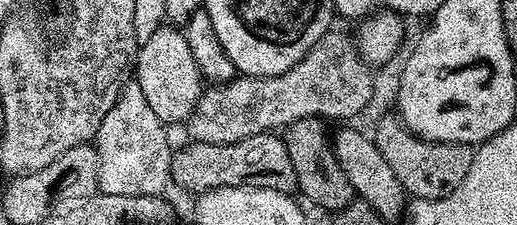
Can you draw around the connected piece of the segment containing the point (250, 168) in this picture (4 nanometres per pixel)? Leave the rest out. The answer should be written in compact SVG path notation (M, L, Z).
M275 134L250 136L241 142L197 142L184 143L184 148L171 158L170 179L181 183L189 190L206 190L217 187L241 187L254 181L254 176L292 175L291 159L287 145Z

